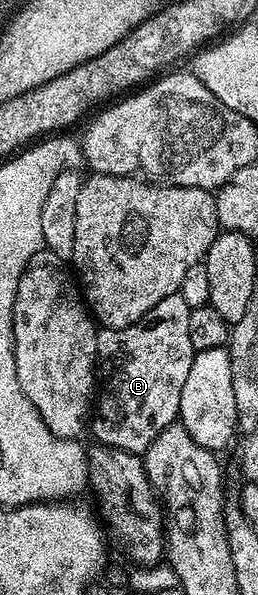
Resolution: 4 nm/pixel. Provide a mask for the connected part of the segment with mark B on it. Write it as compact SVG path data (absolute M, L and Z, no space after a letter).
M176 292L167 295L167 299L159 299L143 319L127 327L98 328L101 397L99 393L95 401L91 433L93 429L100 444L141 455L159 431L178 420L179 395L183 395L183 383L187 383L194 355L191 334L187 331L189 310L188 303Z

